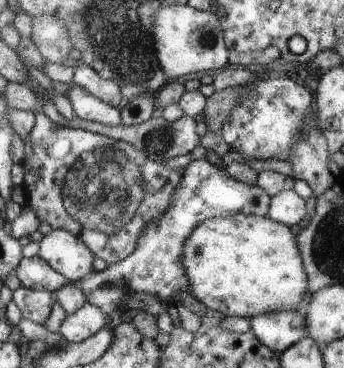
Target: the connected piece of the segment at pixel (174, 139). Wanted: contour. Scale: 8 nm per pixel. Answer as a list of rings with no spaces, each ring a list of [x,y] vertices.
[[[44,100],[43,107],[41,109],[43,114],[45,114],[51,121],[57,125],[62,125],[69,128],[80,128],[86,129],[86,131],[91,131],[95,133],[101,133],[101,135],[113,137],[115,140],[125,141],[125,143],[130,143],[135,147],[135,149],[140,149],[144,151],[149,159],[152,159],[156,162],[169,161],[174,157],[179,157],[179,155],[186,155],[191,153],[197,145],[201,137],[197,133],[197,121],[199,119],[192,118],[191,116],[180,117],[177,121],[173,123],[168,122],[166,119],[163,119],[158,113],[151,116],[151,119],[145,121],[145,123],[140,123],[139,125],[134,126],[124,126],[124,125],[105,125],[99,122],[88,122],[82,119],[79,119],[77,116],[73,116],[72,119],[65,119],[63,115],[59,113],[56,108],[56,105],[49,100]]]

